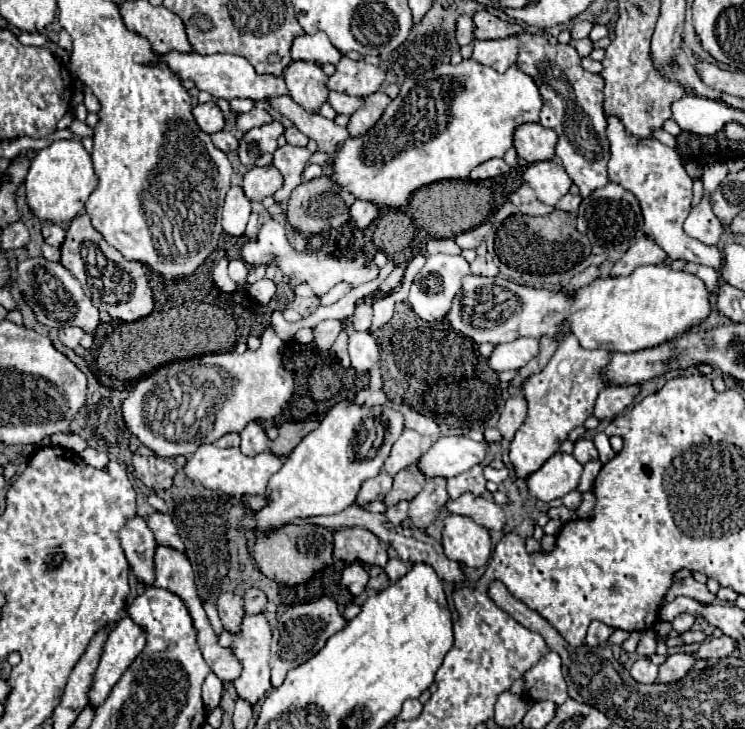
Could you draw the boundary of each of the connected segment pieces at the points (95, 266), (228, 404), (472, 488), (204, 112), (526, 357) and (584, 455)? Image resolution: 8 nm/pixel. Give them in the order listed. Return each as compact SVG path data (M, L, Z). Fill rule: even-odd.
M86 213L74 217L70 229L66 231L66 239L60 251L62 251L60 263L82 283L86 295L100 311L106 311L112 315L112 319L122 321L138 321L150 315L154 307L154 297L146 269L140 263L126 261L118 249L108 245L104 237L92 227L90 217Z
M266 327L262 335L262 345L256 351L244 351L242 355L228 353L212 353L186 361L176 361L166 367L160 367L156 373L142 377L134 383L130 397L122 403L124 421L128 429L158 457L176 457L176 455L192 455L200 445L214 443L222 435L236 431L240 433L250 421L266 421L274 419L282 413L284 405L290 401L294 393L294 377L280 365L280 349L284 347L282 339L274 333L272 327Z
M474 465L470 471L464 471L452 479L448 479L448 495L450 499L460 497L462 493L472 493L472 495L482 495L486 491L486 479L482 473L480 465Z
M214 101L194 105L192 115L194 115L194 121L198 123L198 127L208 135L218 133L218 131L224 129L224 115Z
M518 337L510 343L500 343L494 347L488 357L488 367L496 373L508 369L522 369L532 357L538 355L538 339L534 337Z
M578 439L576 441L576 445L574 445L574 453L572 453L574 457L576 457L576 461L578 463L588 463L588 461L594 461L594 459L598 459L598 451L596 451L596 447L594 447L594 443L590 441L590 439Z

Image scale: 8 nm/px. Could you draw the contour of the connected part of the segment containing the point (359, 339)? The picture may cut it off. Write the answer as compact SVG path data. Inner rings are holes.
M352 327L348 329L348 333L350 333L348 351L350 351L352 367L358 373L372 373L374 369L378 369L380 367L380 349L378 349L378 343L374 341L374 337L370 333L356 333Z

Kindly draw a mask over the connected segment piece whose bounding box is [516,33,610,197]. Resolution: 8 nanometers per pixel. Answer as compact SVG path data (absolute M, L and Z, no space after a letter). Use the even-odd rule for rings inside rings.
M522 33L520 51L516 65L520 71L528 73L534 83L538 83L542 95L540 109L540 125L550 127L558 133L556 157L562 159L562 165L574 185L580 189L582 197L588 197L594 189L604 187L608 183L606 163L610 157L610 145L604 135L606 119L604 119L604 83L600 75L588 73L580 65L580 55L572 45L550 45L544 35Z

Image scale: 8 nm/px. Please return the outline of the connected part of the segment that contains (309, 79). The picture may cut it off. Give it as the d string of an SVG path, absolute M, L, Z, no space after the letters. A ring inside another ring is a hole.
M292 61L284 71L290 97L306 111L318 111L318 107L326 101L326 79L328 77L322 73L322 67L310 61Z

